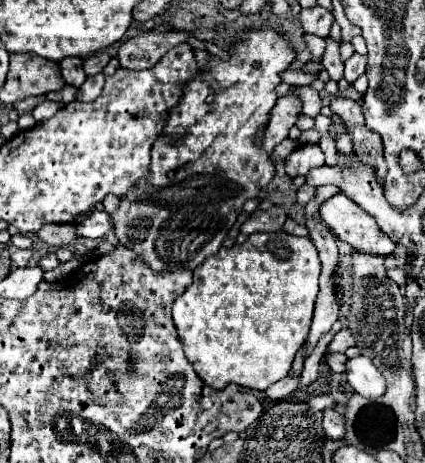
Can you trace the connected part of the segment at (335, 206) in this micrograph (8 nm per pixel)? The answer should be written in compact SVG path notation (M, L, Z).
M343 193L327 199L319 209L319 217L337 235L337 239L349 243L361 253L385 257L395 251L395 243L379 229L375 219Z

